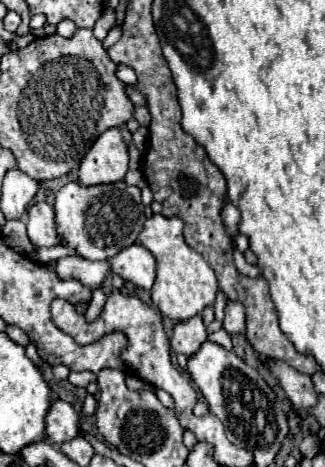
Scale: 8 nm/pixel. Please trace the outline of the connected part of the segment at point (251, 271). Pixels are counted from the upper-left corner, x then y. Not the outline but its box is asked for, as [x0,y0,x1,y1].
[233,249,262,278]

